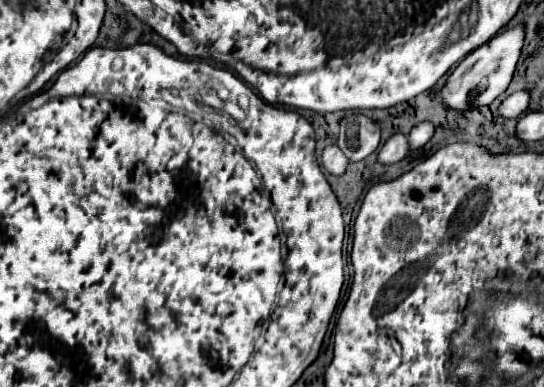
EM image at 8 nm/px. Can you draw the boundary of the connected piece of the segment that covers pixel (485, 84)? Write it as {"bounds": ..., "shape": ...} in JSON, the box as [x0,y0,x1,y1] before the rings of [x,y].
{"bounds":[442,24,524,110],"shape":[[[516,24],[514,28],[496,34],[492,40],[488,40],[486,44],[476,48],[472,54],[468,54],[458,64],[458,68],[450,74],[442,90],[446,106],[452,110],[470,110],[480,104],[490,104],[494,98],[498,98],[512,80],[522,44],[524,44],[524,24]]]}

